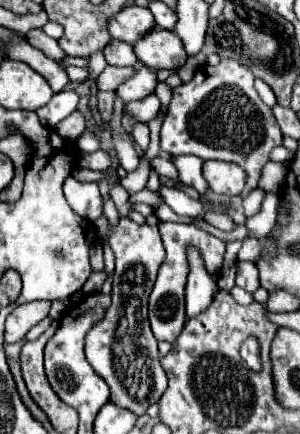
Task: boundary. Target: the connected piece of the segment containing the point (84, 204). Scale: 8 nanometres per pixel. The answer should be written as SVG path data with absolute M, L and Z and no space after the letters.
M69 176L65 186L63 186L63 192L65 192L65 198L67 198L69 206L83 220L95 222L97 218L101 218L101 214L103 214L103 200L101 200L97 184L93 184L93 182L79 182L73 176Z

